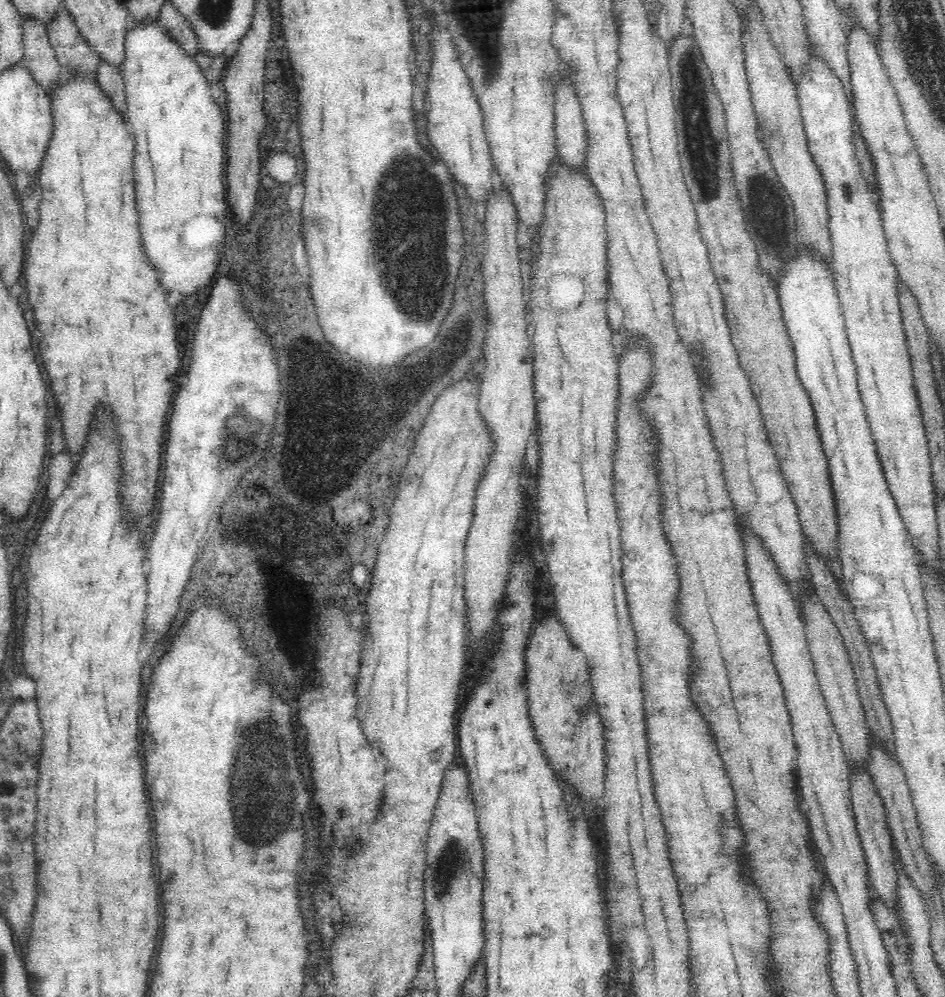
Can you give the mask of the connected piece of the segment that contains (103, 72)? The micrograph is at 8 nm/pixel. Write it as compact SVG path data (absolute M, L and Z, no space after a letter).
M100 58L98 61L96 76L98 83L104 87L108 97L112 99L114 107L127 118L126 87L123 81L121 65L114 65Z

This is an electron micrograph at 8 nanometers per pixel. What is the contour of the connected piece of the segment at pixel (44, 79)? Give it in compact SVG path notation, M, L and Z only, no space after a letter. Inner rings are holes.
M25 16L23 24L24 52L21 63L30 69L32 77L48 90L60 80L60 63L50 43L47 28L40 19Z

